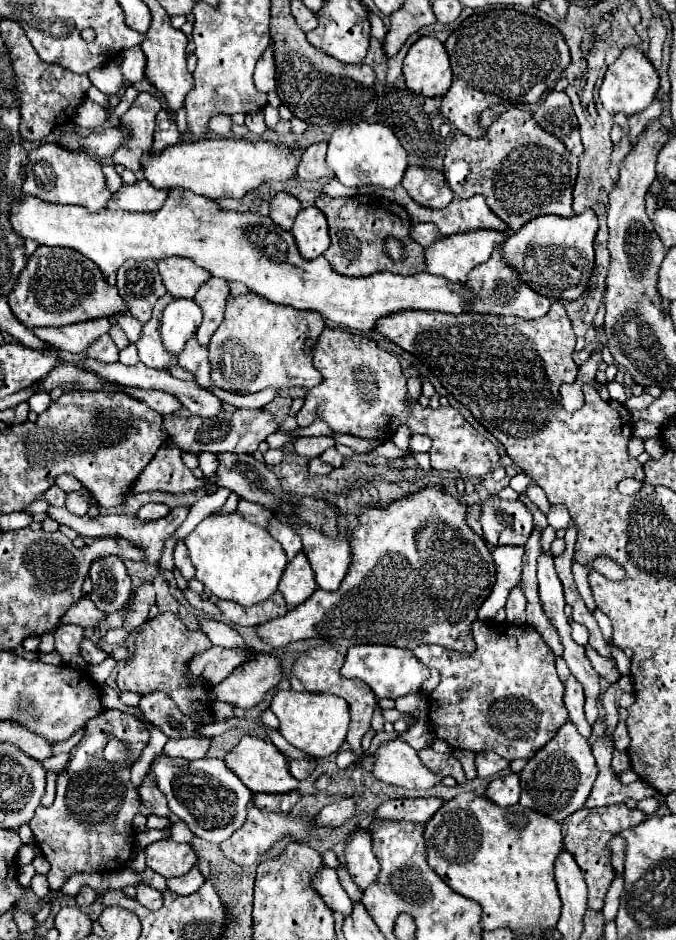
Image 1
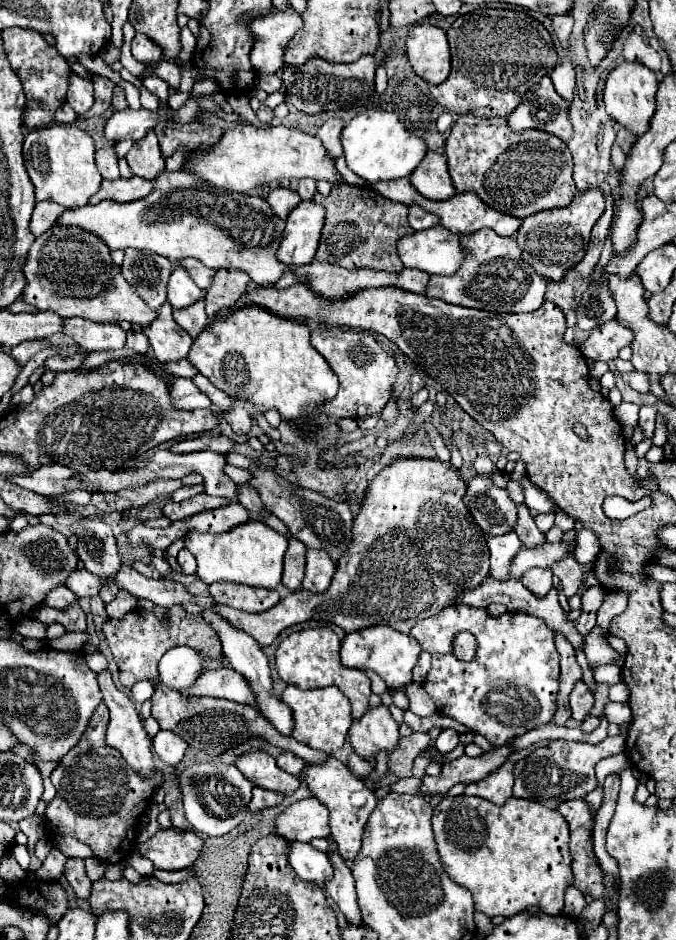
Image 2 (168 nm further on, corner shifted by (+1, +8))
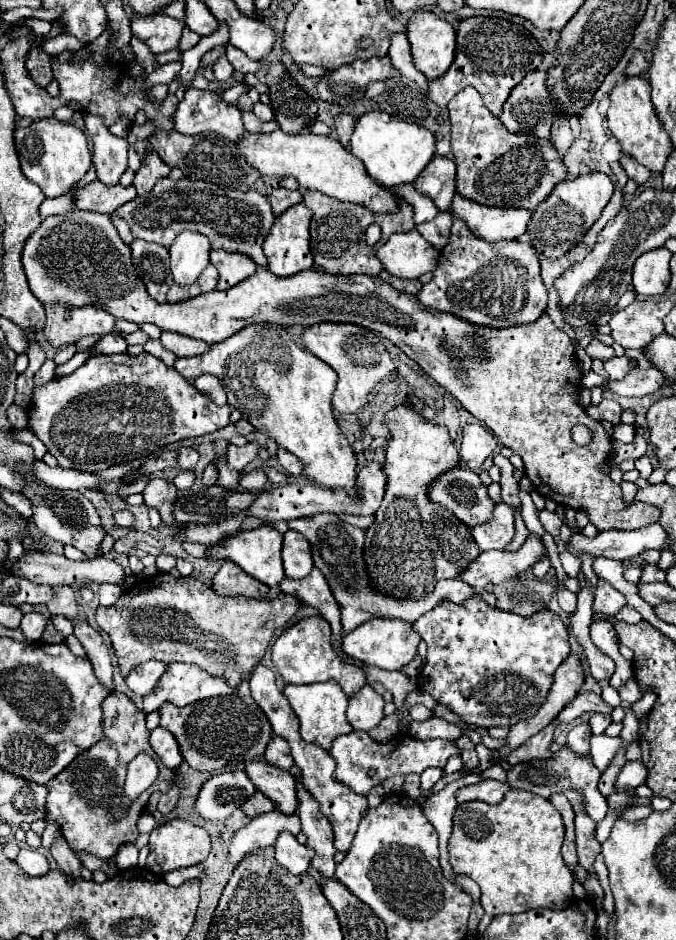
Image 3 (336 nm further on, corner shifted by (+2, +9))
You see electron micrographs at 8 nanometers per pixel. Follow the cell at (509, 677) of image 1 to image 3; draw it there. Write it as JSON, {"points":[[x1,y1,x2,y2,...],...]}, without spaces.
{"points":[[472,596,462,604,438,604,432,612,414,622,414,630,428,644,426,664,418,674,418,688,434,696,466,724,480,728,516,724,534,716,538,712,538,704,542,704,550,692,554,670,566,660,570,652,568,630,556,612,542,610,530,618,524,618,488,606,480,596]]}

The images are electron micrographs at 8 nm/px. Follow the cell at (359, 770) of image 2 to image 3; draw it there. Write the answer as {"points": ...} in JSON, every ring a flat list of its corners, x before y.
{"points":[[350,732,334,740,328,754,336,760,334,780,350,786,356,794,368,794,370,788,382,784,390,776,408,776,422,774,426,768,444,768,450,756,460,754,458,746,450,740,418,740,410,734,396,734,390,742,376,742,366,732]]}

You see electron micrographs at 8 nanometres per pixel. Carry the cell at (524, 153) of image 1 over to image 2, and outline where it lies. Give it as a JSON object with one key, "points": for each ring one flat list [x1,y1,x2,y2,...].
{"points":[[457,117,445,143,449,173,457,191,475,191,489,207,525,219,543,209,567,207,577,189,573,183,573,157,559,137,541,129,511,133,505,117]]}

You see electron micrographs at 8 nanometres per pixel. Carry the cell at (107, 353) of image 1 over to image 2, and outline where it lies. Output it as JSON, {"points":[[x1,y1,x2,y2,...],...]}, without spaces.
{"points":[[79,317,65,321,65,335,89,351,123,349,125,331,117,323,91,323]]}

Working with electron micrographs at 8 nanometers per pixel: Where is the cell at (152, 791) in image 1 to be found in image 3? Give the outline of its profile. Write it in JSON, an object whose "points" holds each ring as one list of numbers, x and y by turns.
{"points":[[78,620,74,624,74,636,86,648,86,654,88,654,90,662,94,664,94,672,96,672,98,680,102,684,106,684,108,690,112,690,112,664,110,664,110,654,108,654,108,648,106,648,102,636,98,634,98,630,94,630,88,622]]}

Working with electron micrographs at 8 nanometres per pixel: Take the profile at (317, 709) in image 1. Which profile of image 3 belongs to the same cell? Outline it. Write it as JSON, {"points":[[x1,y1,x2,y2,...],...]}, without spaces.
{"points":[[334,680,318,682,318,684,306,684,306,686,286,686,284,696,288,698,292,710,296,712,296,716,300,720,300,734,306,742,318,744,320,748,328,750,336,736,350,734,354,730,354,728,350,728,350,722,346,720,348,696,342,692,340,684]]}

